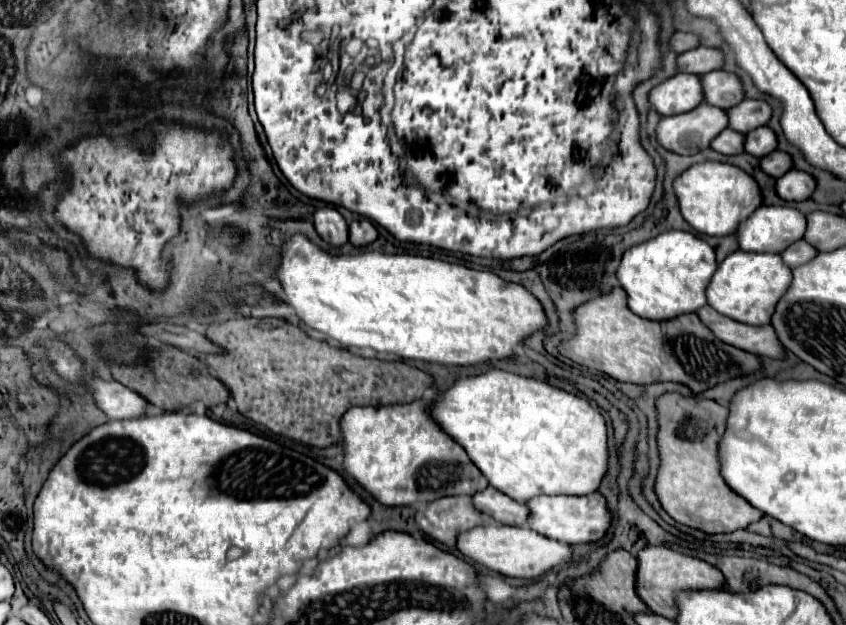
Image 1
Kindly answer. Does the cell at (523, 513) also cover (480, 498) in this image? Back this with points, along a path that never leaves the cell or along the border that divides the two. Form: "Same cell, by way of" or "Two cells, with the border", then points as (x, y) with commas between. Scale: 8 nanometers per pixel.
Same cell, by way of (502, 506)

